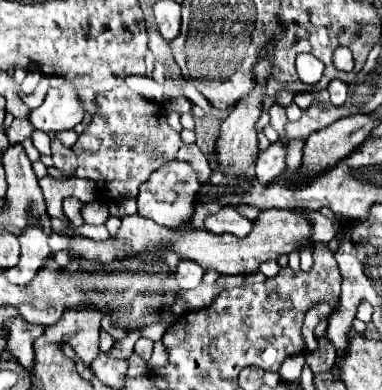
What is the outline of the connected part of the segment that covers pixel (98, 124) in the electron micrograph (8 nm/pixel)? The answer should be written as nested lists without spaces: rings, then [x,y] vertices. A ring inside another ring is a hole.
[[[125,84],[109,92],[95,96],[97,114],[93,116],[87,130],[79,136],[73,152],[77,154],[79,166],[75,176],[89,178],[97,182],[99,196],[103,200],[111,198],[137,198],[139,186],[149,180],[149,176],[163,164],[171,160],[191,162],[197,172],[197,180],[207,184],[211,176],[209,162],[197,144],[185,144],[169,124],[167,112],[159,104],[135,94]]]

